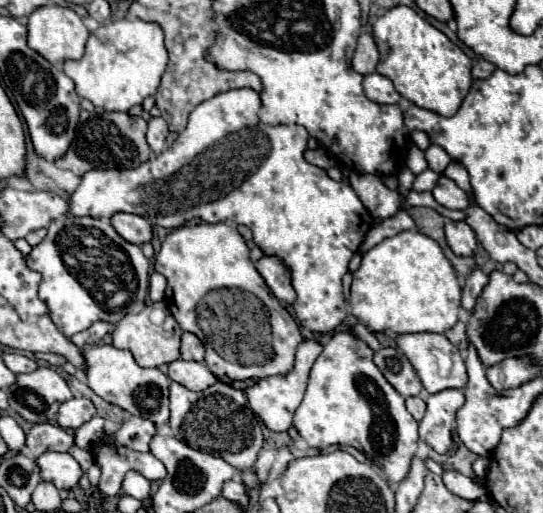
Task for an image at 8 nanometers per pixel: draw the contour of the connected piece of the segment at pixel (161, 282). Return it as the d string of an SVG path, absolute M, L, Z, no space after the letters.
M160 273L150 275L150 299L152 301L162 301L164 299L164 289L166 289L166 279Z

